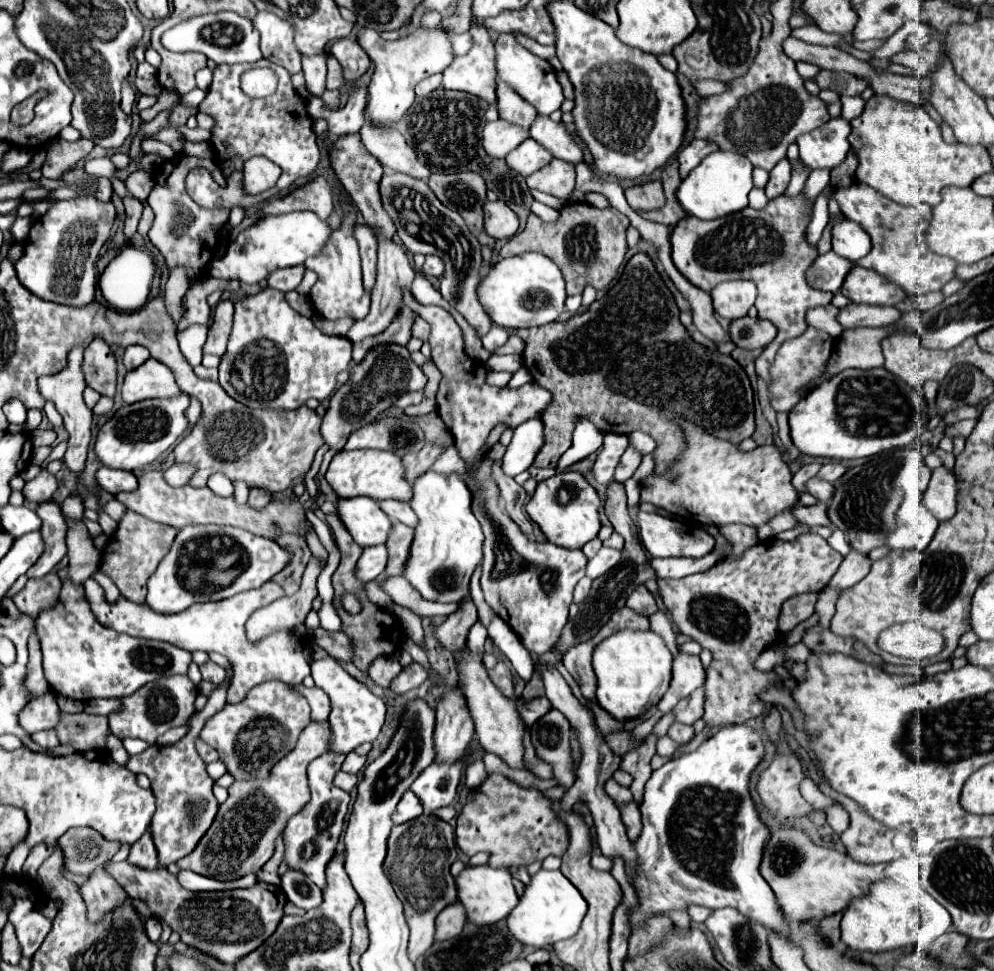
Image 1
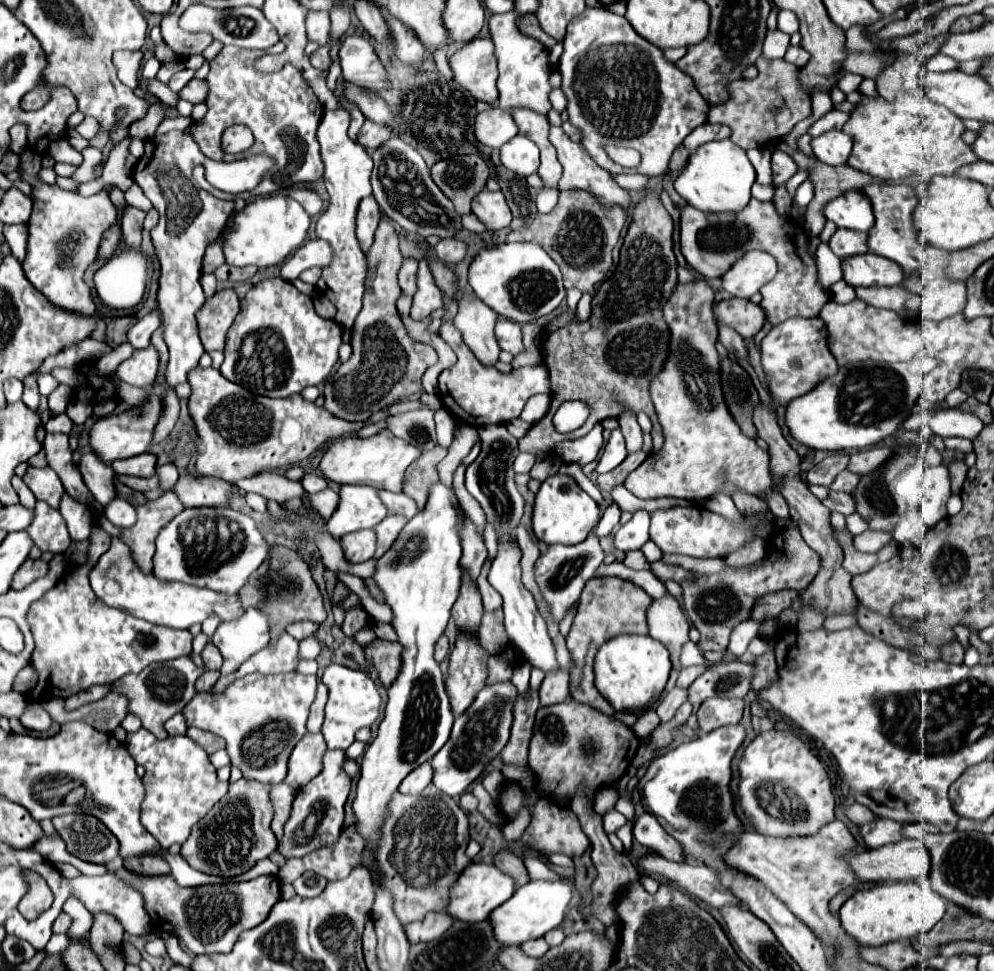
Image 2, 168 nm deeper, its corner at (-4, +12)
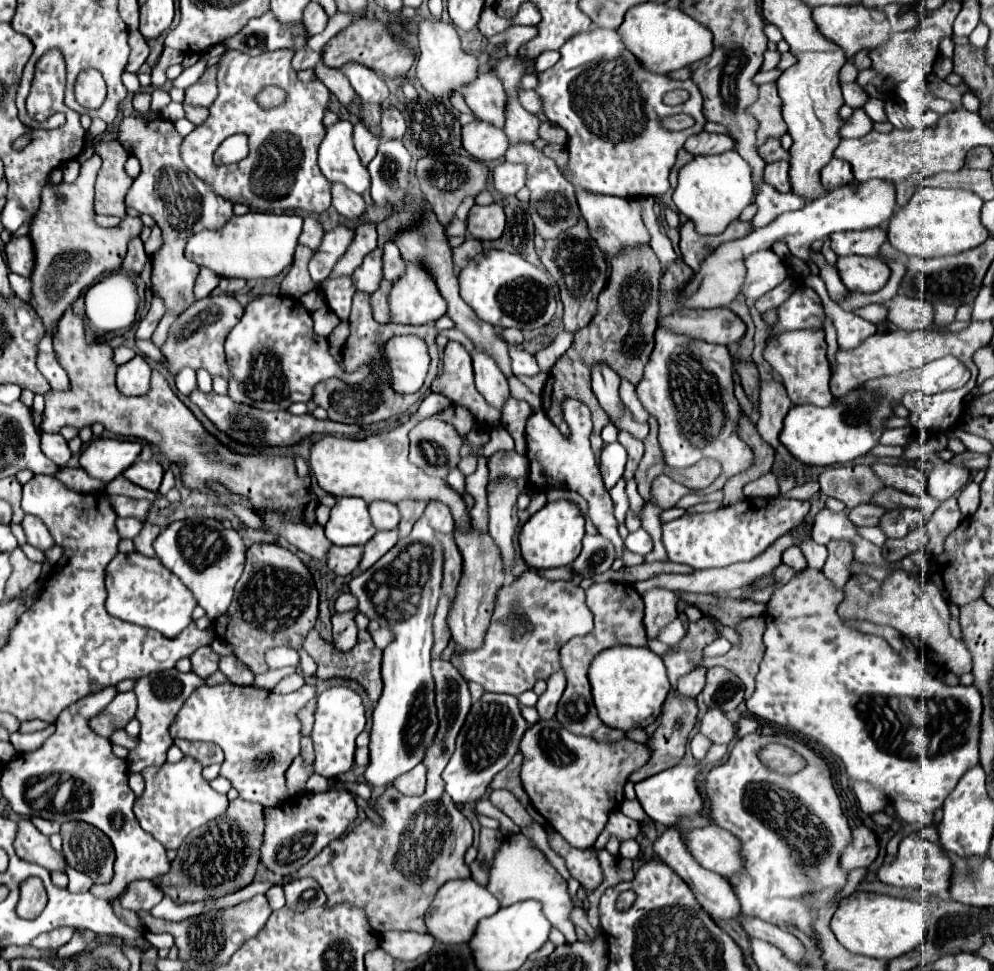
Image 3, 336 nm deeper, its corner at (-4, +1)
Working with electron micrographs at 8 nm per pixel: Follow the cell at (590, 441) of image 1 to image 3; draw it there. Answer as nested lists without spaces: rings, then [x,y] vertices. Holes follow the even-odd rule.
[[[564,400],[564,418],[570,426],[570,438],[562,438],[560,432],[556,430],[556,426],[552,426],[552,422],[544,411],[533,413],[526,424],[526,442],[528,442],[528,460],[530,460],[530,484],[536,490],[546,490],[546,488],[556,488],[556,484],[560,488],[568,488],[578,492],[580,496],[586,498],[588,506],[590,506],[590,518],[594,522],[594,526],[598,528],[600,534],[604,534],[604,538],[608,542],[614,544],[616,550],[616,558],[624,556],[624,540],[618,534],[618,522],[612,514],[612,500],[608,490],[604,488],[598,464],[596,464],[596,456],[594,450],[590,446],[590,432],[592,432],[592,420],[590,420],[590,410],[578,402],[578,400]]]

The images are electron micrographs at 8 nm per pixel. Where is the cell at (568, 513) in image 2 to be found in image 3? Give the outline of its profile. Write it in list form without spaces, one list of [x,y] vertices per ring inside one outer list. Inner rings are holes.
[[[556,500],[548,502],[542,510],[530,516],[530,520],[522,526],[520,530],[520,552],[522,558],[530,568],[544,570],[544,568],[556,568],[556,566],[568,566],[580,550],[582,550],[582,540],[584,540],[584,530],[586,520],[578,504],[570,500]]]

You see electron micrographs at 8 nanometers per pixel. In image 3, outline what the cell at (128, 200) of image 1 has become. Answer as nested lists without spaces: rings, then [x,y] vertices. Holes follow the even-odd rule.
[[[140,236],[132,238],[130,244],[128,244],[128,254],[122,262],[122,270],[126,270],[128,274],[134,274],[138,276],[142,272],[142,266],[146,262],[146,252],[144,252],[144,244],[140,240]]]

